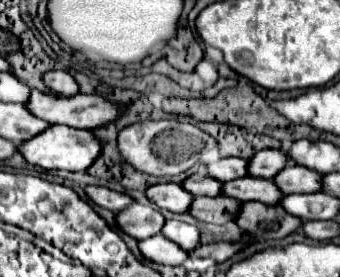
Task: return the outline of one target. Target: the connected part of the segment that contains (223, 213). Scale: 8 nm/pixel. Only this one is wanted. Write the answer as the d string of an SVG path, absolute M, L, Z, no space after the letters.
M199 196L193 200L189 214L193 214L197 220L203 220L203 222L229 224L235 220L239 208L241 208L241 202L231 200L229 196L215 196L215 198Z

